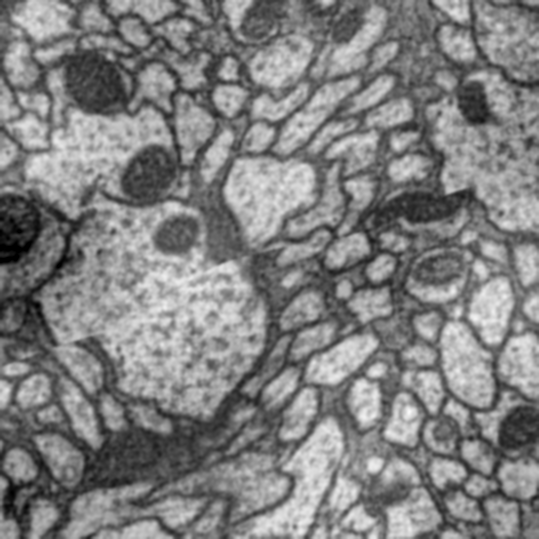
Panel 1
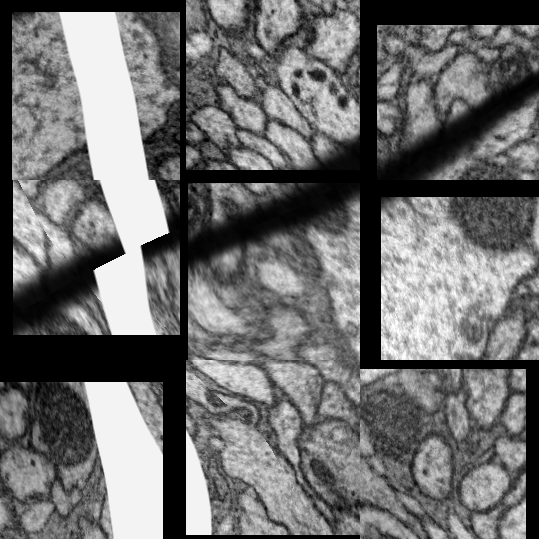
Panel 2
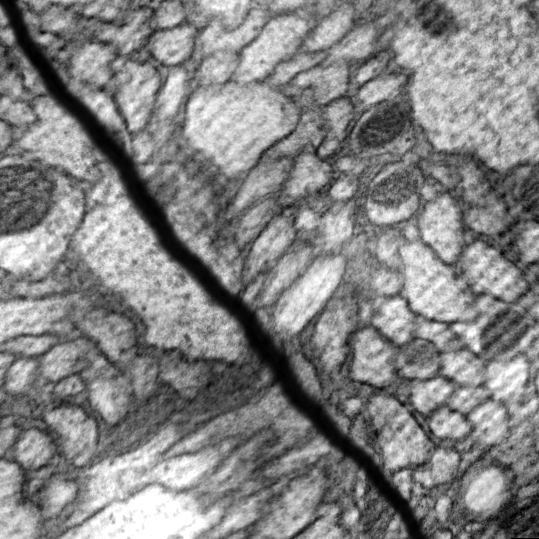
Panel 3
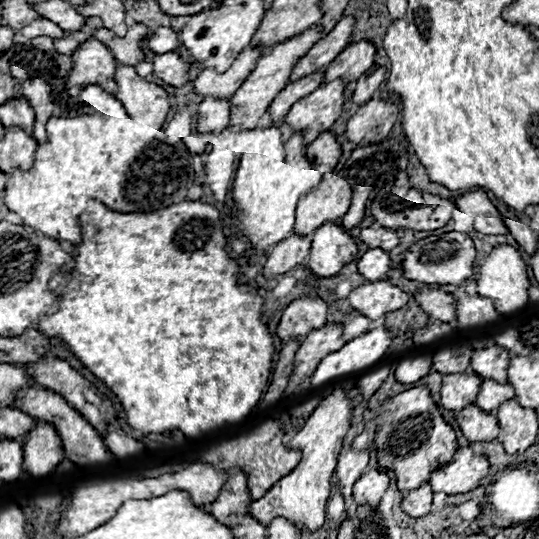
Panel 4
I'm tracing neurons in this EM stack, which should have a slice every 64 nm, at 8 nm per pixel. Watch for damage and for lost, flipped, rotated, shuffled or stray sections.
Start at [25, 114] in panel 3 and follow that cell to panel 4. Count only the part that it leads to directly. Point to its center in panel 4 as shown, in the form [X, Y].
[15, 151]

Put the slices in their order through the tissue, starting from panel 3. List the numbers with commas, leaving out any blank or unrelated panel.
3, 1, 4, 2

